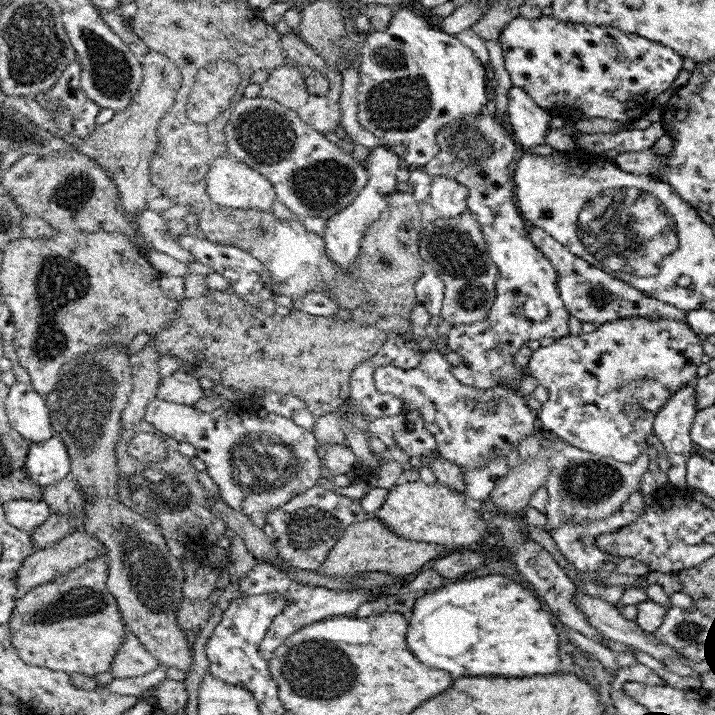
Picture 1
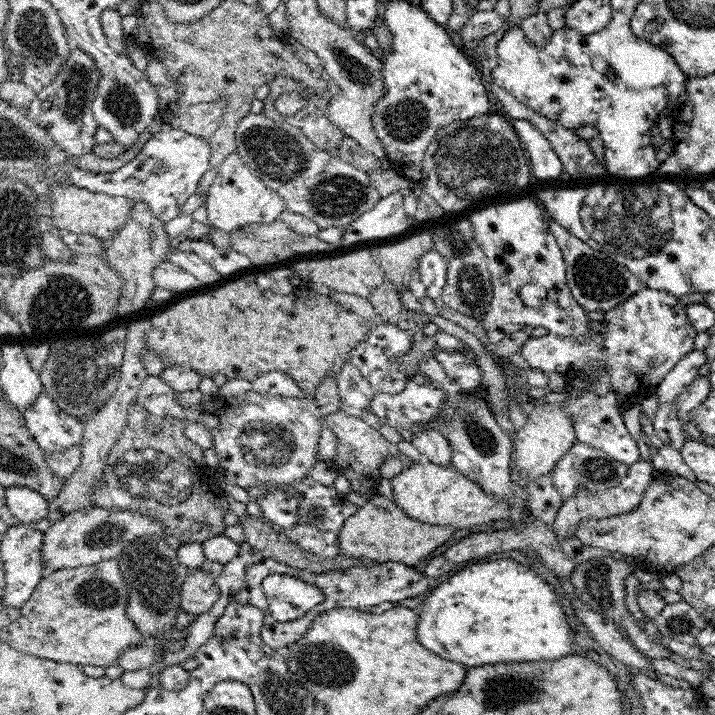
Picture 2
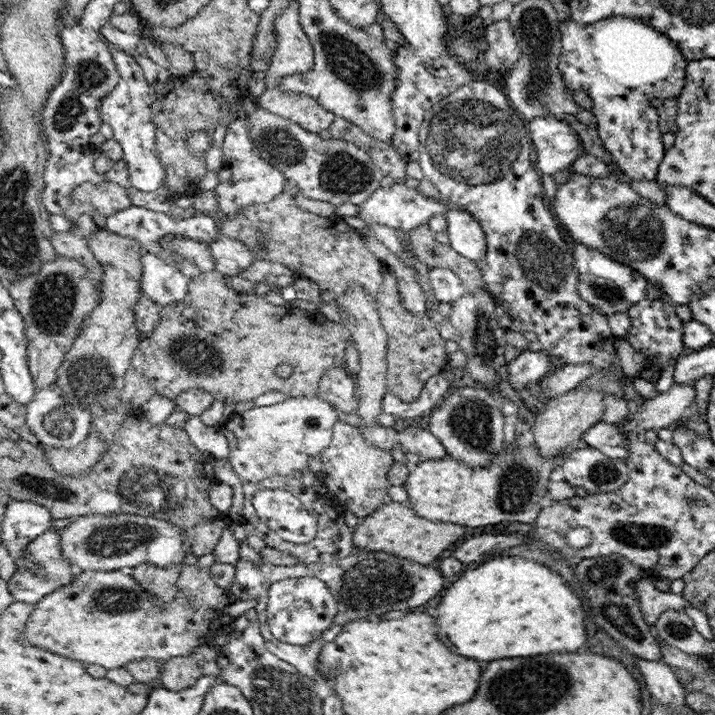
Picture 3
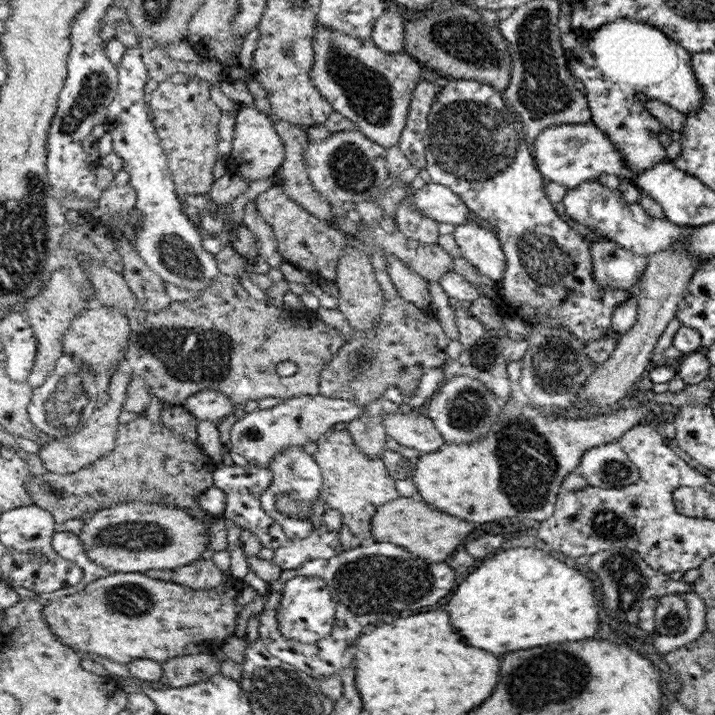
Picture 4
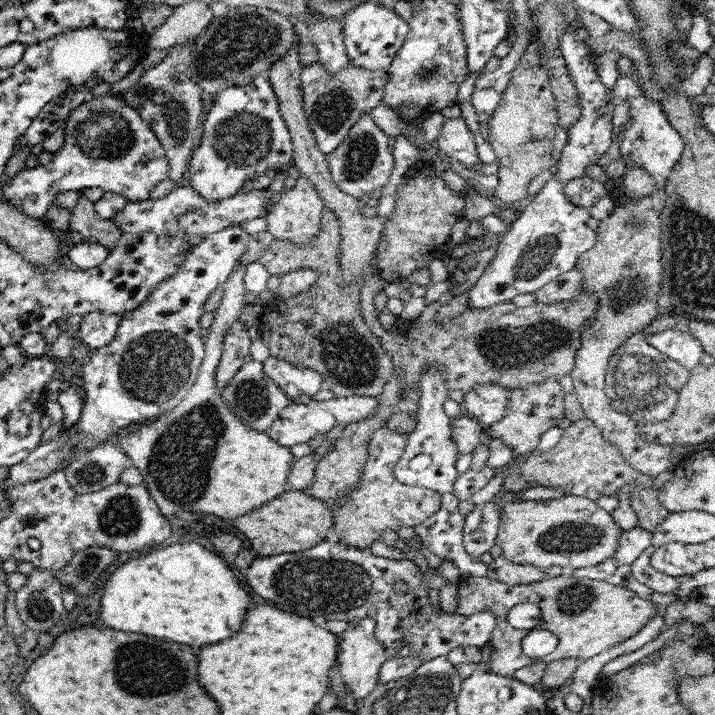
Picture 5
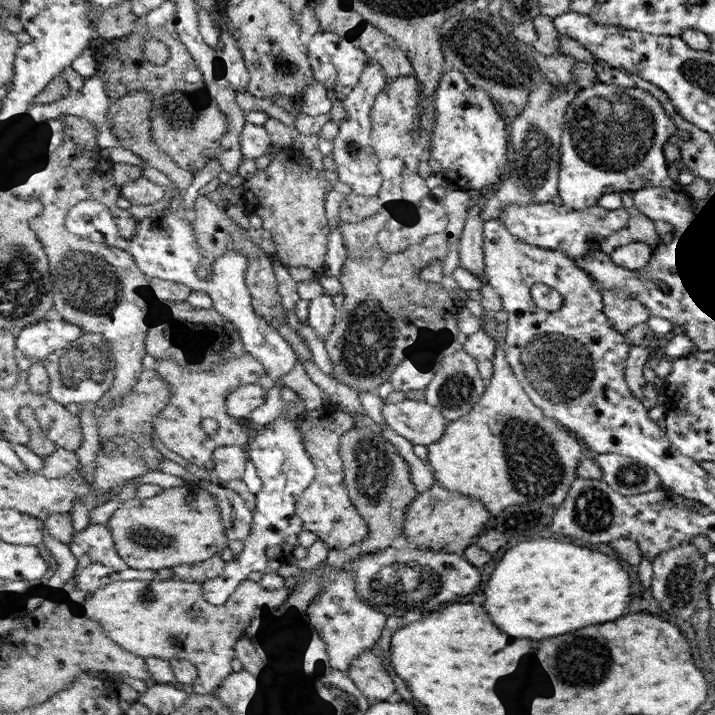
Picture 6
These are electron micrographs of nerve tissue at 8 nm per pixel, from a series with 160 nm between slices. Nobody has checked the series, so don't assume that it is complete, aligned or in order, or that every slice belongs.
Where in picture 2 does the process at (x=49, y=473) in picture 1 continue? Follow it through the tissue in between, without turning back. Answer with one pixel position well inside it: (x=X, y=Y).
(x=53, y=430)

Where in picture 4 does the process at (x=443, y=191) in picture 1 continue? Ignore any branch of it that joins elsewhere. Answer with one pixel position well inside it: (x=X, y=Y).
(x=481, y=247)

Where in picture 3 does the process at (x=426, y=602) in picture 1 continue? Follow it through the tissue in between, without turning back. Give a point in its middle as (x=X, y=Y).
(x=512, y=608)

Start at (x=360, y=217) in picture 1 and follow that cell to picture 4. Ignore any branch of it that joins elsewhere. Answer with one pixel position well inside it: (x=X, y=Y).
(x=441, y=204)

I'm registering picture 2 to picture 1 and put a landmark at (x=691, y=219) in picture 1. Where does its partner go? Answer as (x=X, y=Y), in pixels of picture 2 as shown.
(x=687, y=202)

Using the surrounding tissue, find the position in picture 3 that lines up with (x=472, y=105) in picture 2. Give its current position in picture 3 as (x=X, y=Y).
(x=468, y=86)

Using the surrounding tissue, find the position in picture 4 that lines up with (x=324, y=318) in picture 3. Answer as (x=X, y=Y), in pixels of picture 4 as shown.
(x=324, y=318)

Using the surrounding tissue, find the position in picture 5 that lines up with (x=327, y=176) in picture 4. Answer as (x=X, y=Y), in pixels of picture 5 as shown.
(x=387, y=176)

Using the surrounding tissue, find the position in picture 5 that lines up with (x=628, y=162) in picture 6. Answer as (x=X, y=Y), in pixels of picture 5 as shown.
(x=86, y=162)

